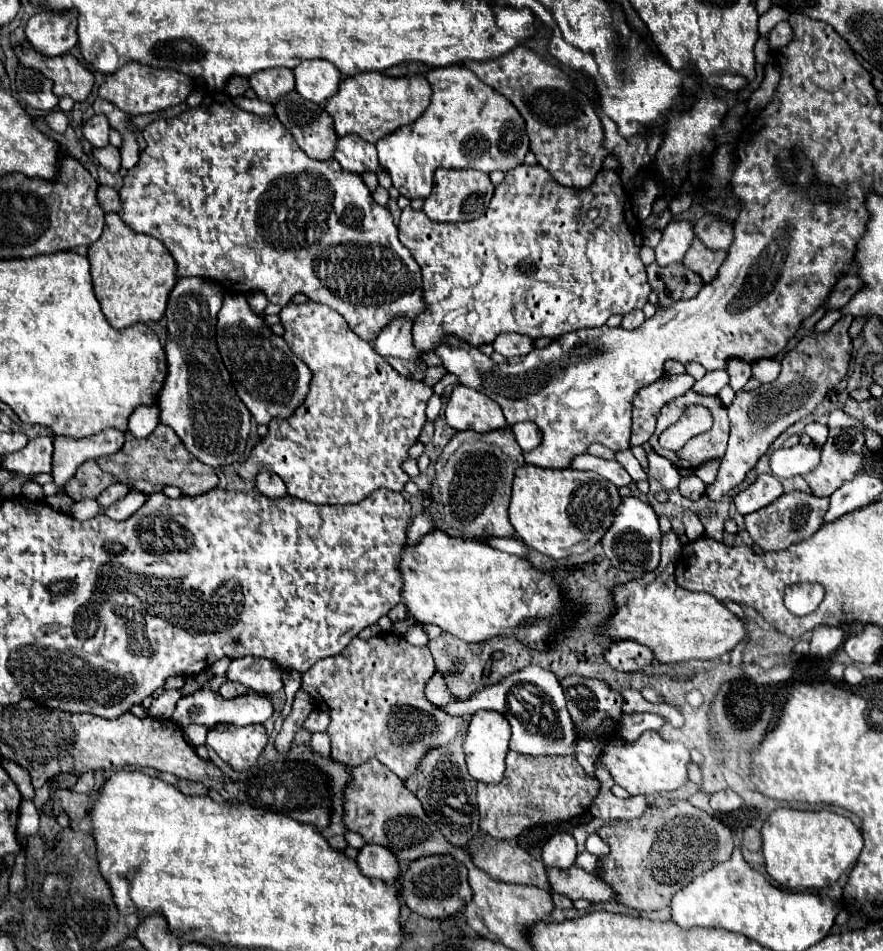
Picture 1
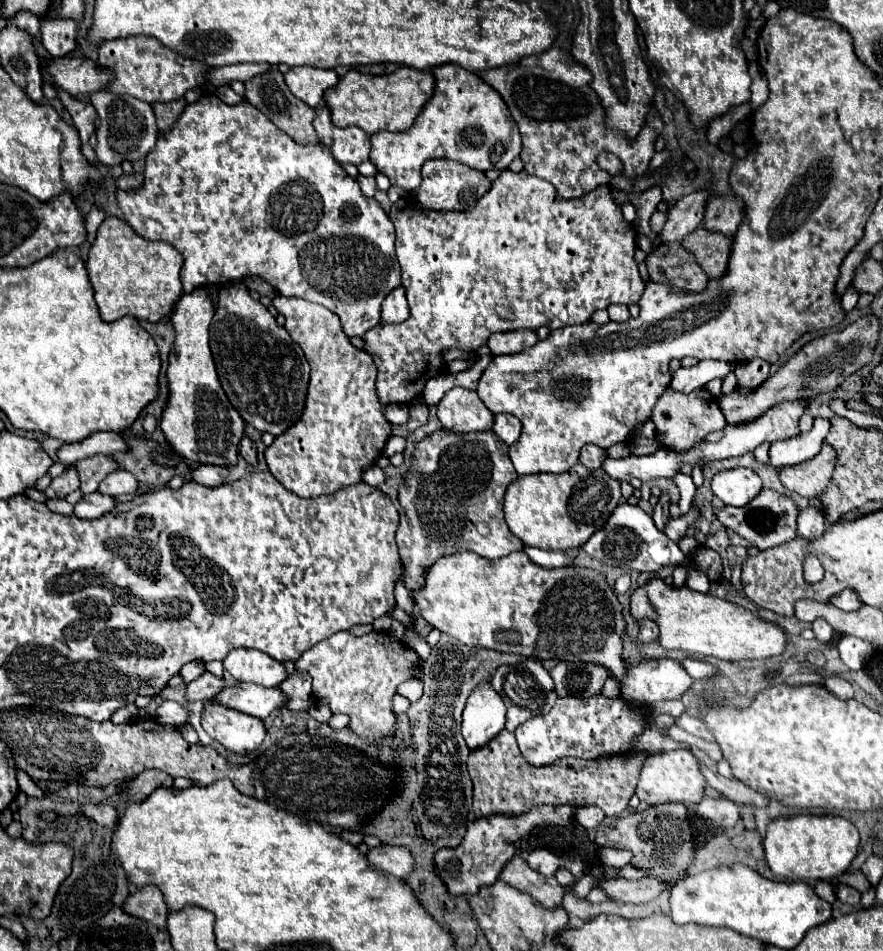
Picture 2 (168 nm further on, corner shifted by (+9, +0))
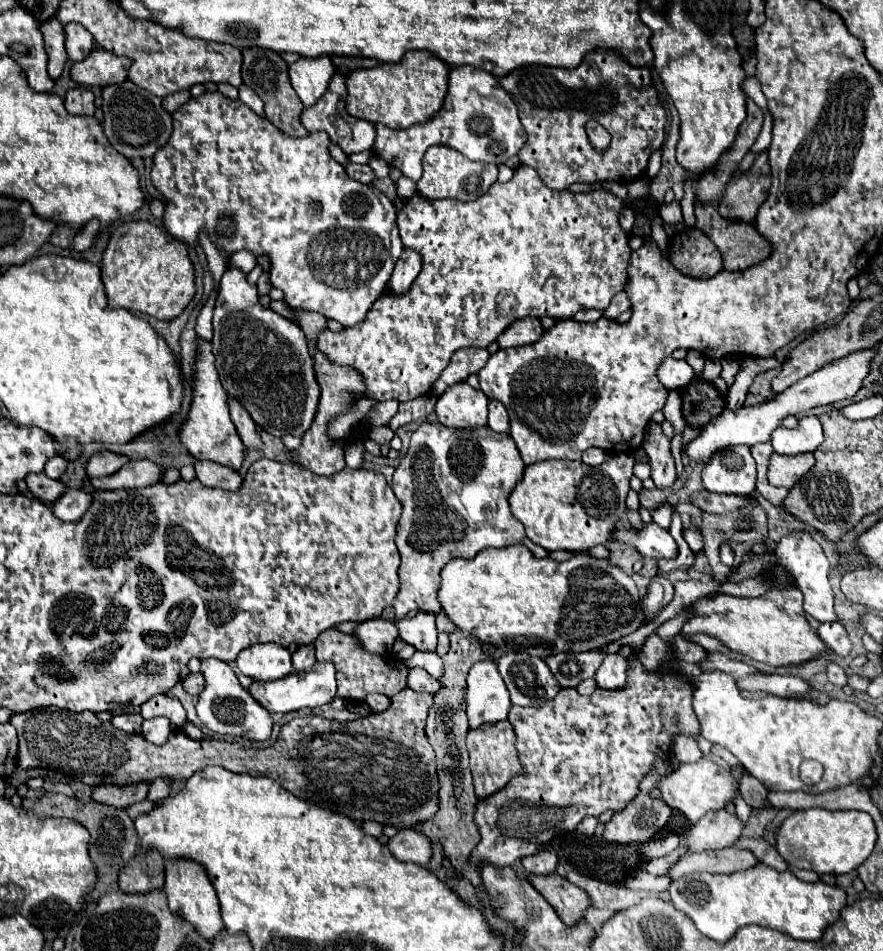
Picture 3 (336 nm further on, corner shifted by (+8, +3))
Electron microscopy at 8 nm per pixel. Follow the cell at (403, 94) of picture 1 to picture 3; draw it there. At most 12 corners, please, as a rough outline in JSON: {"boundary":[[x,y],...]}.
{"boundary":[[425,50],[347,76],[347,112],[387,128],[431,120],[449,64]]}

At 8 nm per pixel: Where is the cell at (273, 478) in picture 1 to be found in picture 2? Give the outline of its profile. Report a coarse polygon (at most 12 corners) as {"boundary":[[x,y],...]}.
{"boundary":[[248,437],[240,441],[240,455],[256,465],[256,445]]}

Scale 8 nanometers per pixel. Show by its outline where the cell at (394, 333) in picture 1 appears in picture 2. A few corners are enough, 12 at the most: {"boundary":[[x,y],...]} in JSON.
{"boundary":[[404,287],[388,293],[382,323],[402,323],[410,315]]}

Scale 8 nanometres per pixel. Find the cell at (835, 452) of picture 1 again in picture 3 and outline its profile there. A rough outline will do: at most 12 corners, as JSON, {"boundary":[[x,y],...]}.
{"boundary":[[771,454],[767,480],[791,488],[815,464],[813,454]]}

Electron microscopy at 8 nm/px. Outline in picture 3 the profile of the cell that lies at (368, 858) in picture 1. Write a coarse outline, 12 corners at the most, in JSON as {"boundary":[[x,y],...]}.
{"boundary":[[413,828],[387,842],[399,860],[427,866],[431,840]]}

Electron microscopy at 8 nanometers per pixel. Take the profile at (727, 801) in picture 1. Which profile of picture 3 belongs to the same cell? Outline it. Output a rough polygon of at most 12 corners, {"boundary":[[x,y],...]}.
{"boundary":[[727,810],[709,812],[685,834],[689,852],[735,844],[743,826]]}

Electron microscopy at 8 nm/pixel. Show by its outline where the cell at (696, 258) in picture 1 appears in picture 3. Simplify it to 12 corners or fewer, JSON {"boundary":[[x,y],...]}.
{"boundary":[[695,196],[697,228],[721,250],[727,270],[771,254],[753,224],[729,222]]}

